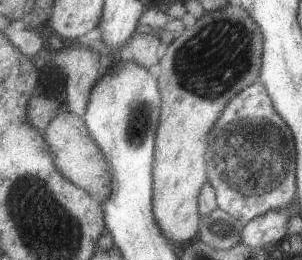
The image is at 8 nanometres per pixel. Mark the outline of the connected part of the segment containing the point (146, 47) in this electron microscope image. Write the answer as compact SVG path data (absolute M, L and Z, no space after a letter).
M155 33L138 34L122 51L122 59L133 60L156 70L158 63L162 60L162 57L159 57L159 47L161 47L159 35Z

